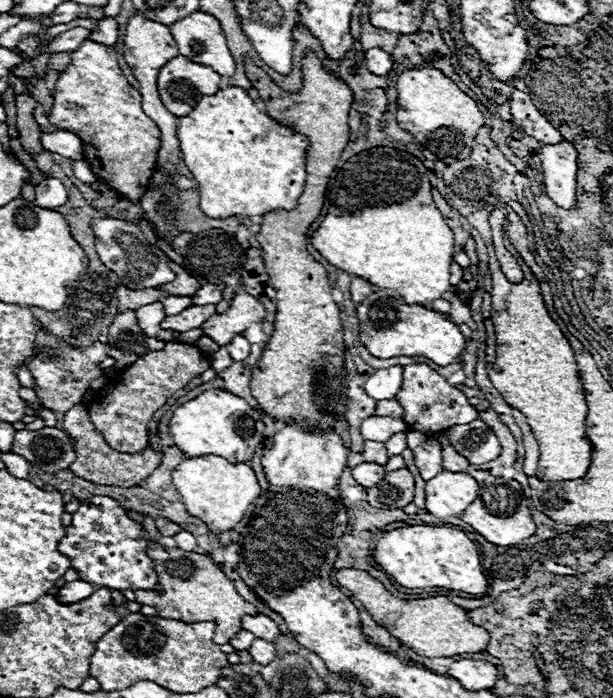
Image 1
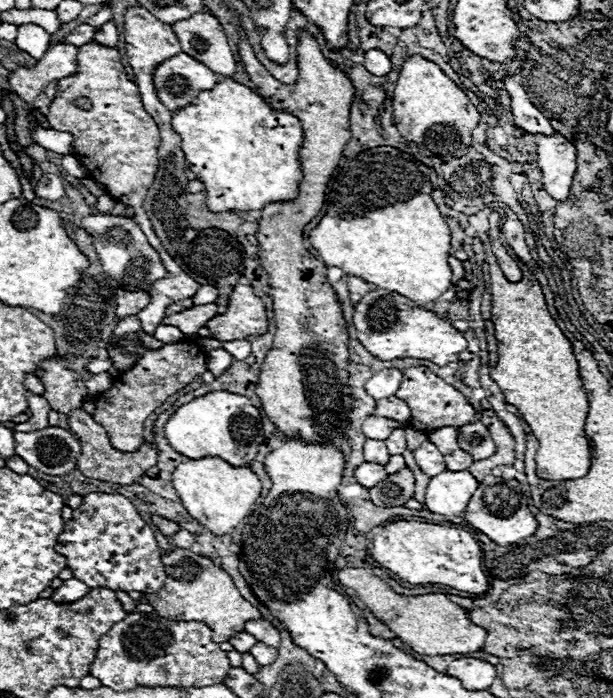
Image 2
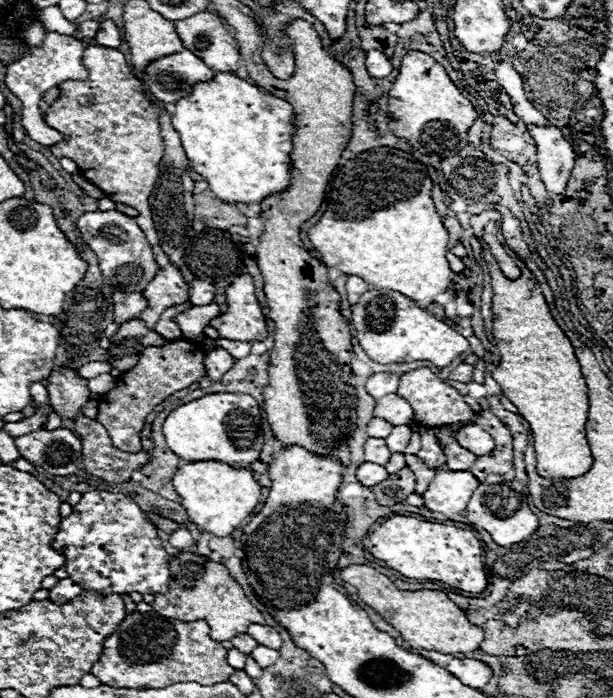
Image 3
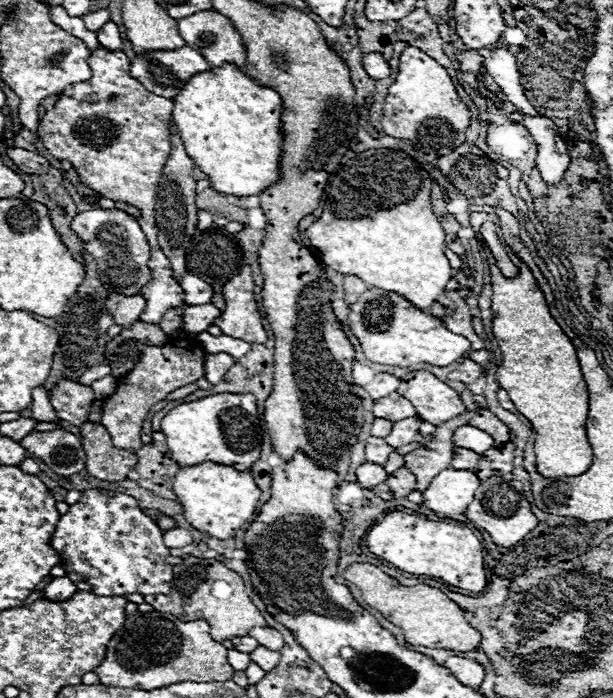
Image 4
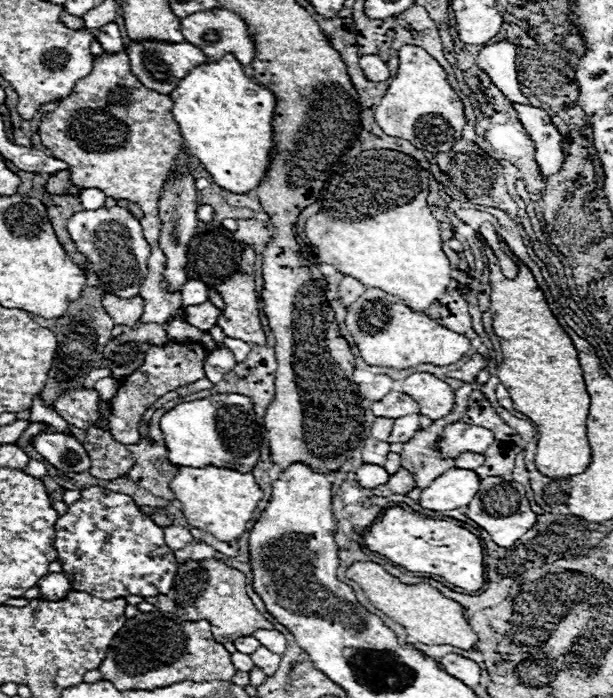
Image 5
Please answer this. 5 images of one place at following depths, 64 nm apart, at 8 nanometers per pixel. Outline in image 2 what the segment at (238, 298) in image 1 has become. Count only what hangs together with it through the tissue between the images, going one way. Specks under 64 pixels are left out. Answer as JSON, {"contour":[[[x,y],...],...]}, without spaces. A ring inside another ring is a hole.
{"contour":[[[238,284],[230,294],[228,310],[212,318],[206,328],[212,332],[212,338],[220,342],[248,338],[252,332],[264,334],[268,328],[266,306],[258,296],[254,296],[248,284]]]}

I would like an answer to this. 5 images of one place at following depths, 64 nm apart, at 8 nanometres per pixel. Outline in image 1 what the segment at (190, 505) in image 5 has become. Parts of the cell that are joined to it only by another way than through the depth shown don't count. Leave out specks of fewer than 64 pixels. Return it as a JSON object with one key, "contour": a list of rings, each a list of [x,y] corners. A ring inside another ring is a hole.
{"contour":[[[208,454],[198,458],[186,458],[172,472],[172,482],[182,496],[188,514],[208,524],[212,532],[232,530],[246,514],[248,506],[260,496],[260,484],[254,470],[246,462],[230,464],[226,458]]]}

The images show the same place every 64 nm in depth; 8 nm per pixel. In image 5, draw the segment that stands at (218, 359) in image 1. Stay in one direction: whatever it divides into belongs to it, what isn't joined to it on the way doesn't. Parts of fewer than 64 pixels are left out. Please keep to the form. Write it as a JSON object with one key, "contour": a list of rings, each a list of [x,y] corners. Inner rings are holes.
{"contour":[[[212,350],[208,352],[206,360],[204,360],[204,372],[206,372],[206,378],[212,382],[212,384],[218,384],[224,374],[228,370],[232,370],[232,366],[236,366],[236,360],[234,360],[234,354],[230,350]]]}

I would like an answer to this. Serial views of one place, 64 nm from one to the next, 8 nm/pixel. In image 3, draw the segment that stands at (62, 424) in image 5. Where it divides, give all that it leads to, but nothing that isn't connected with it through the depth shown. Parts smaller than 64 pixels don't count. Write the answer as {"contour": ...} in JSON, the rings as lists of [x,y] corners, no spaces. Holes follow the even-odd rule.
{"contour":[[[32,382],[30,384],[30,396],[34,398],[36,404],[46,404],[48,398],[46,398],[46,386],[42,382]]]}

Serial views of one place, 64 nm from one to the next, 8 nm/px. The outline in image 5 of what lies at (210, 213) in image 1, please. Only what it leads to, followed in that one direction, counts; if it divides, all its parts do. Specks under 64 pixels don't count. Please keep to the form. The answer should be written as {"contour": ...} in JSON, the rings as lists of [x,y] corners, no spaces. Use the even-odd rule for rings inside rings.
{"contour":[[[226,54],[218,62],[208,62],[194,68],[184,80],[180,80],[178,88],[170,94],[170,98],[174,102],[172,116],[180,128],[184,148],[190,156],[198,158],[202,168],[212,176],[212,182],[234,194],[246,194],[250,190],[256,190],[266,176],[272,152],[272,116],[276,106],[276,96],[272,94],[272,90],[254,84],[244,74],[240,62],[232,54]]]}

